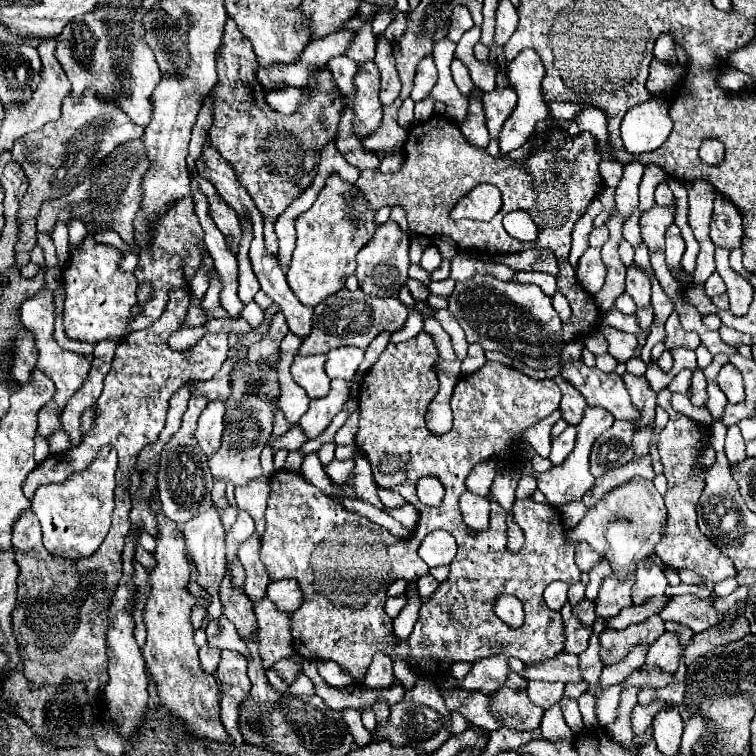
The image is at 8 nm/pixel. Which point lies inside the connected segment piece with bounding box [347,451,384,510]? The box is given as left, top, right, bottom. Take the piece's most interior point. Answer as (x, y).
(365, 489)

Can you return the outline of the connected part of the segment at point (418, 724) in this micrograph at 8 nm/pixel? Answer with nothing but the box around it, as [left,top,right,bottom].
[374,680,450,752]

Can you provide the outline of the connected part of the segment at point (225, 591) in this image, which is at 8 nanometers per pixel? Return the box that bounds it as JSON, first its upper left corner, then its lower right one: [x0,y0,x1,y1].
[218,568,256,640]

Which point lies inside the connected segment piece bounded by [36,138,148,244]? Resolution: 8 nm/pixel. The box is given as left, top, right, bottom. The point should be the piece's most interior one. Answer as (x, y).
(109, 199)

